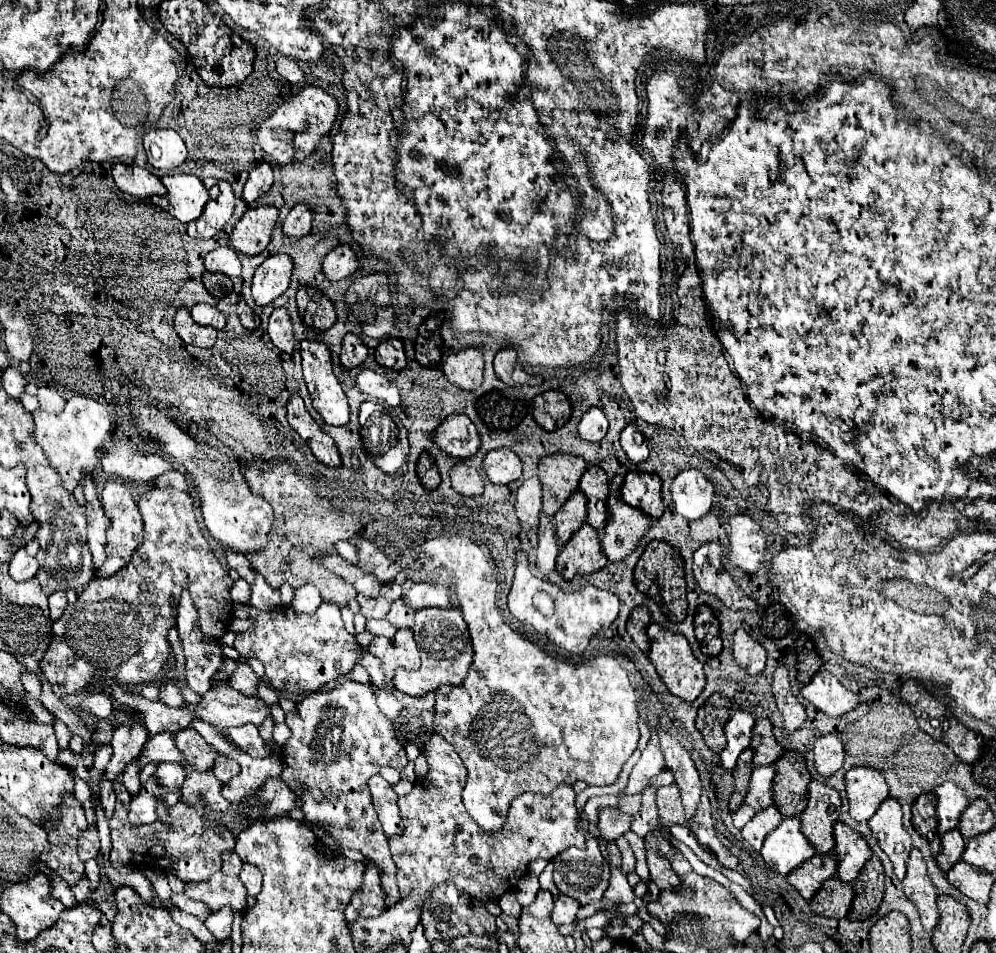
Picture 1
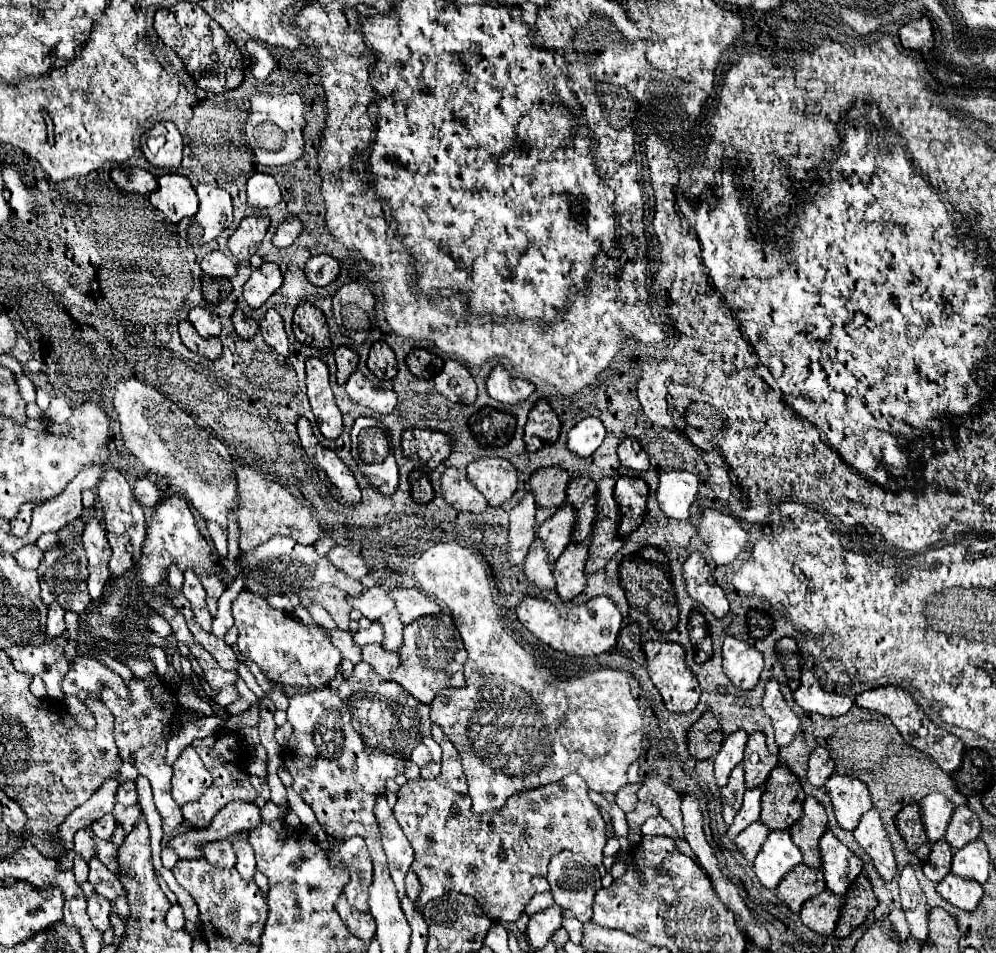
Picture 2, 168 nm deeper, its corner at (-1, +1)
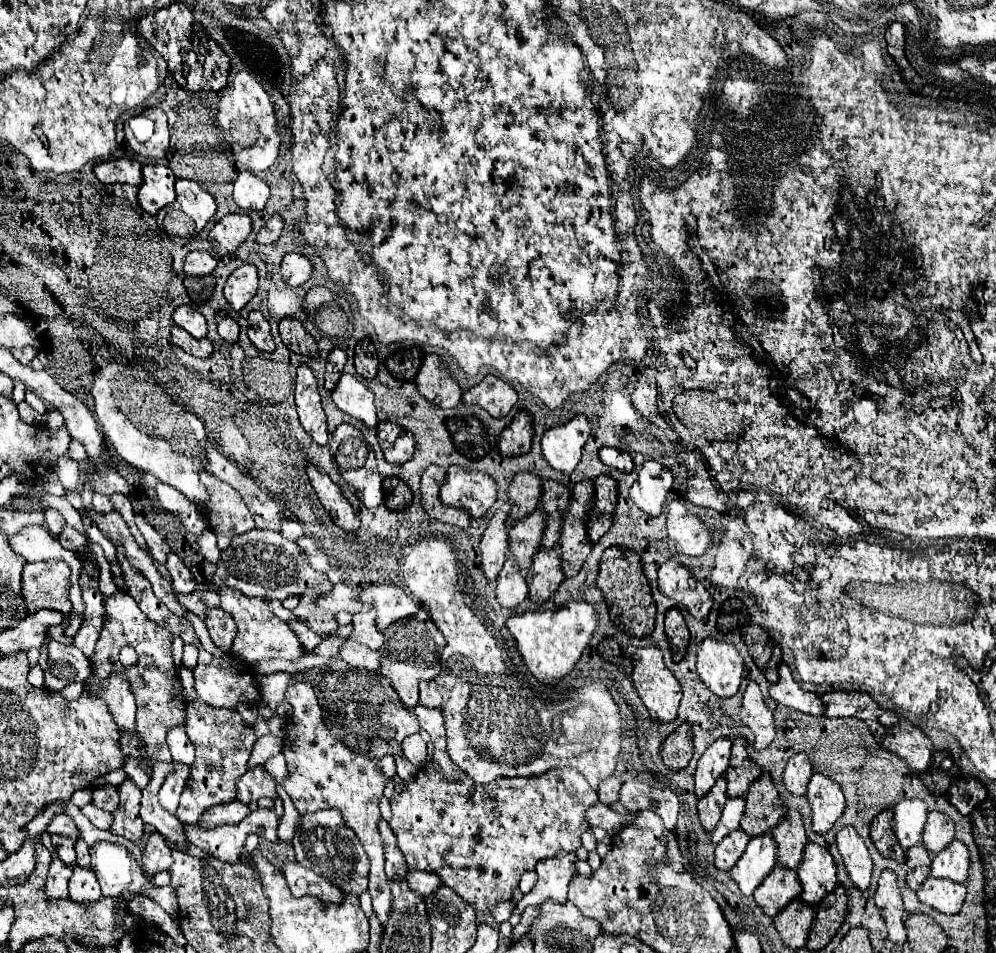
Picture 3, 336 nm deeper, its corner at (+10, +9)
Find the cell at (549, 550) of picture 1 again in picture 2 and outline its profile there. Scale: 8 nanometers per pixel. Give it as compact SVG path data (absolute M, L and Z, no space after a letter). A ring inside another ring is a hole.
M536 538L530 546L530 552L524 562L524 572L530 582L534 582L538 588L554 588L556 580L552 574L552 566L548 562L548 552L542 546L542 540Z

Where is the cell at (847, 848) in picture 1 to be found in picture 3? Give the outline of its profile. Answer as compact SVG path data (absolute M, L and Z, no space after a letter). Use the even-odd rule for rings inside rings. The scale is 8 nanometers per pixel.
M809 842L805 846L803 862L797 868L797 878L803 888L799 900L809 906L819 904L829 892L833 892L833 888L837 884L835 872L837 872L837 868L835 868L833 856L819 844Z

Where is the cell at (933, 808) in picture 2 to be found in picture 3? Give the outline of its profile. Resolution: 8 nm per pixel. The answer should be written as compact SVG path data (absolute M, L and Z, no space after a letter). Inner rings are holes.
M901 800L893 808L893 832L903 850L921 844L921 828L927 820L927 804L921 800Z

